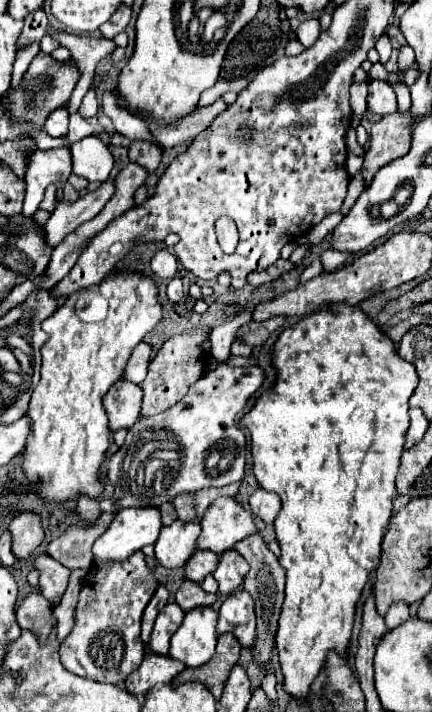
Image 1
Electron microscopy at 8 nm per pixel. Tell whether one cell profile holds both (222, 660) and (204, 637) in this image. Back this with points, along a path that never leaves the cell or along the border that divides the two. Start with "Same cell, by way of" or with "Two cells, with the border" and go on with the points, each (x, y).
Two cells, with the border (186, 668), (201, 667), (201, 665), (205, 665), (205, 663), (208, 663), (213, 658), (213, 655), (215, 655), (216, 653), (218, 635)

